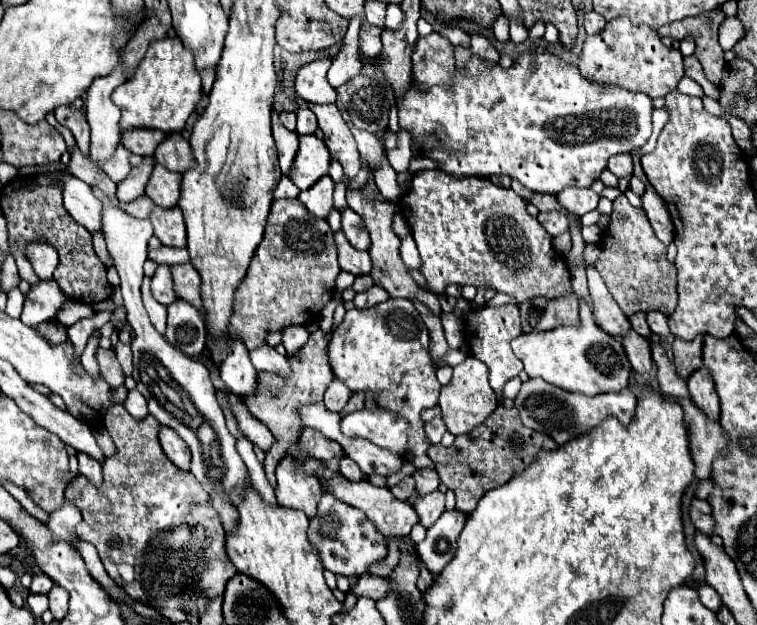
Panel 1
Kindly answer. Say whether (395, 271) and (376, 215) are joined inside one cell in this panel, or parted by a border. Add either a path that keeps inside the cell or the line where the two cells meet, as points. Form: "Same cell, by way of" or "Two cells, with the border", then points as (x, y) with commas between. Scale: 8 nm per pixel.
Same cell, by way of (385, 242)

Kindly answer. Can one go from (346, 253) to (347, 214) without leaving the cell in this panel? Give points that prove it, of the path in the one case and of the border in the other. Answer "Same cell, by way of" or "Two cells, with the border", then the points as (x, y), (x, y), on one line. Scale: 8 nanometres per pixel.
Two cells, with the border (341, 229), (342, 232), (344, 232), (344, 234), (346, 235), (348, 242), (350, 242), (350, 244), (354, 248), (356, 248), (356, 250), (368, 251)

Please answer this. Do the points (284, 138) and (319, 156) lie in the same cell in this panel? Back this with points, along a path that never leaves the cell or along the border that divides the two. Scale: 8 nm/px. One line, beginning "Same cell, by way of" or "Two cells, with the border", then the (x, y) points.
Two cells, with the border (288, 175), (288, 172), (290, 171), (292, 164), (294, 163), (296, 152), (298, 152), (299, 135)

